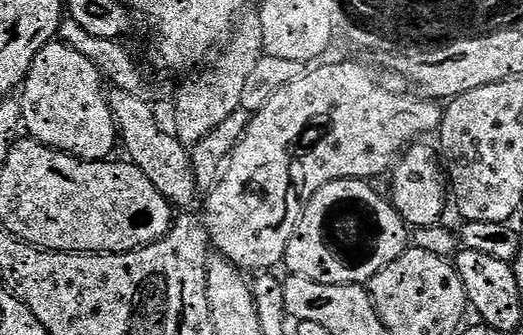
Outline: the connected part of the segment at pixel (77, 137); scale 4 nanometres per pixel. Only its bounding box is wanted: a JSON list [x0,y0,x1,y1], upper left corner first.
[22,40,118,162]

